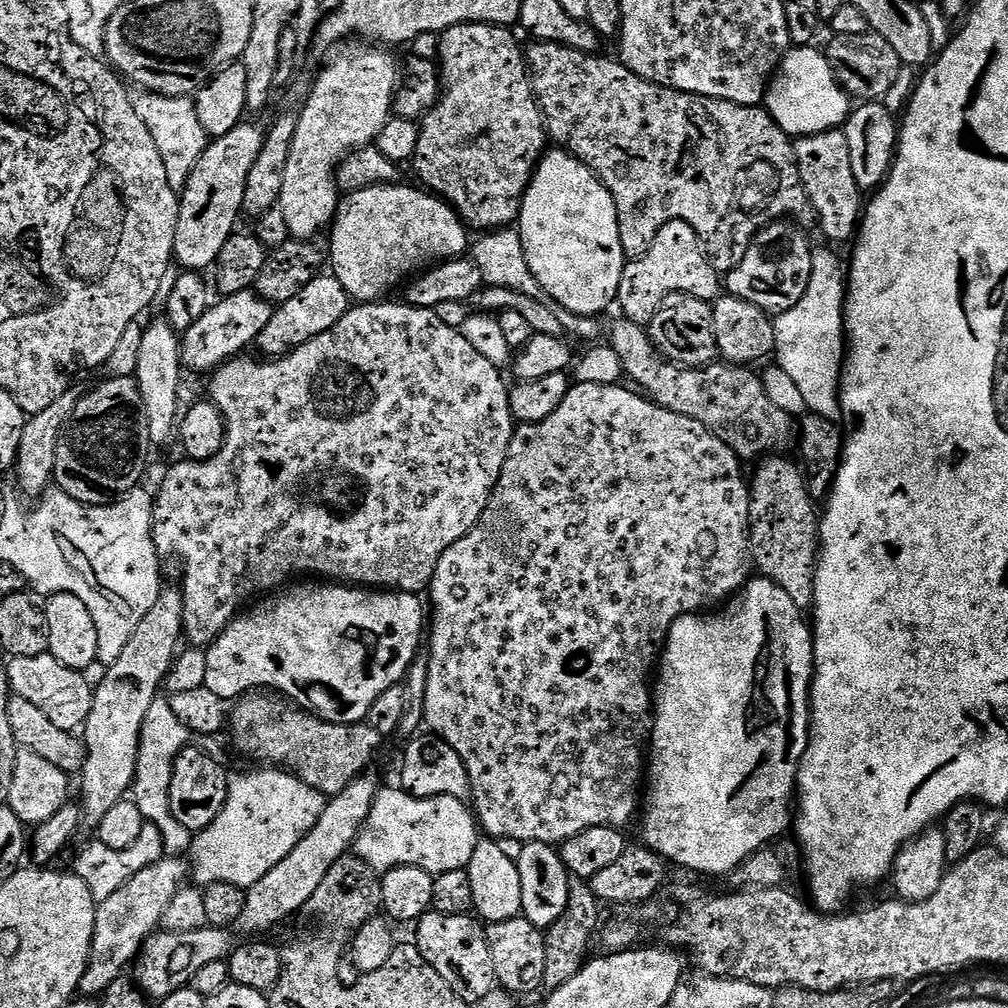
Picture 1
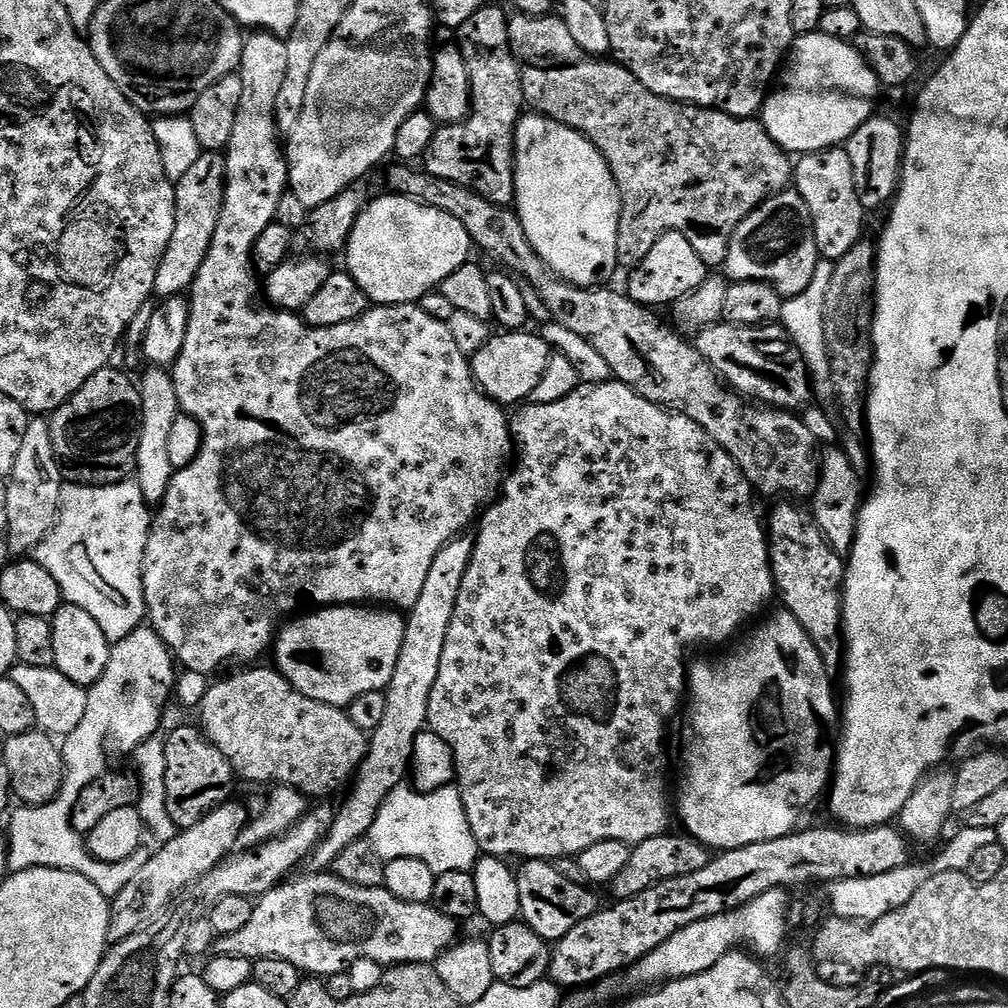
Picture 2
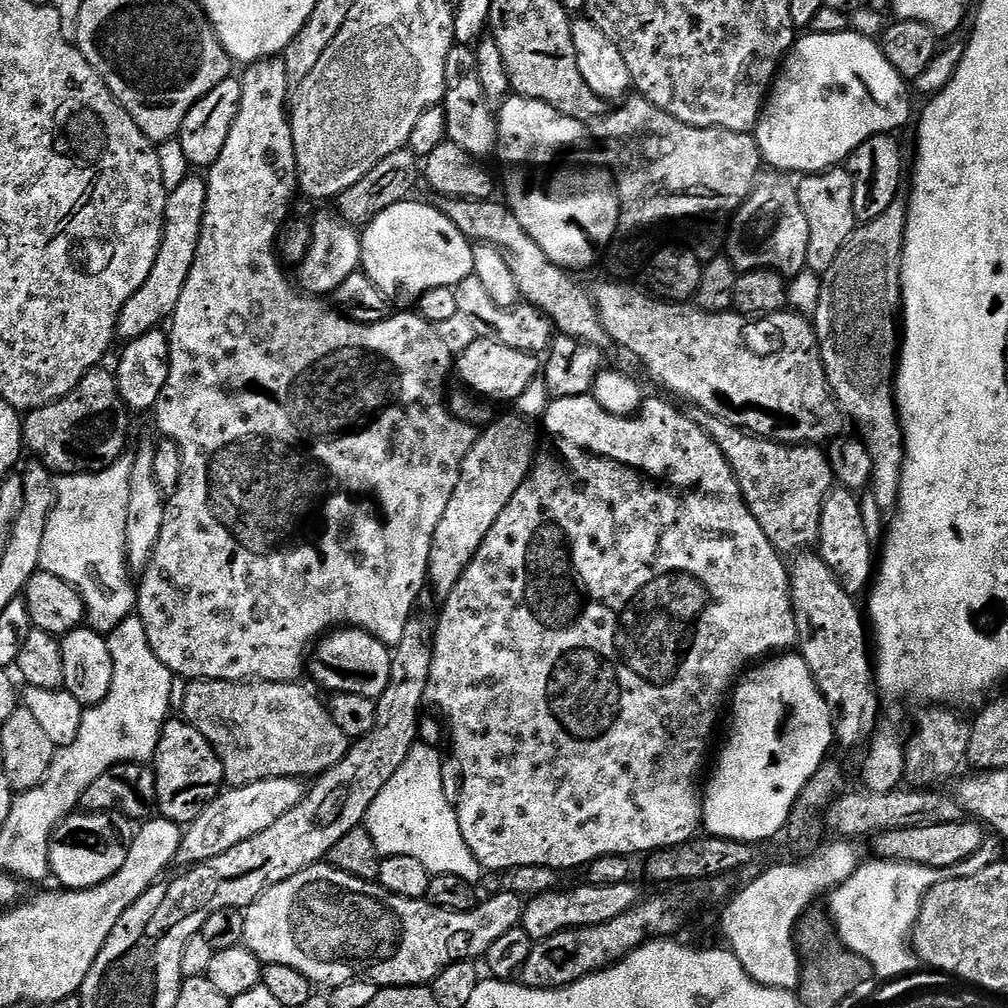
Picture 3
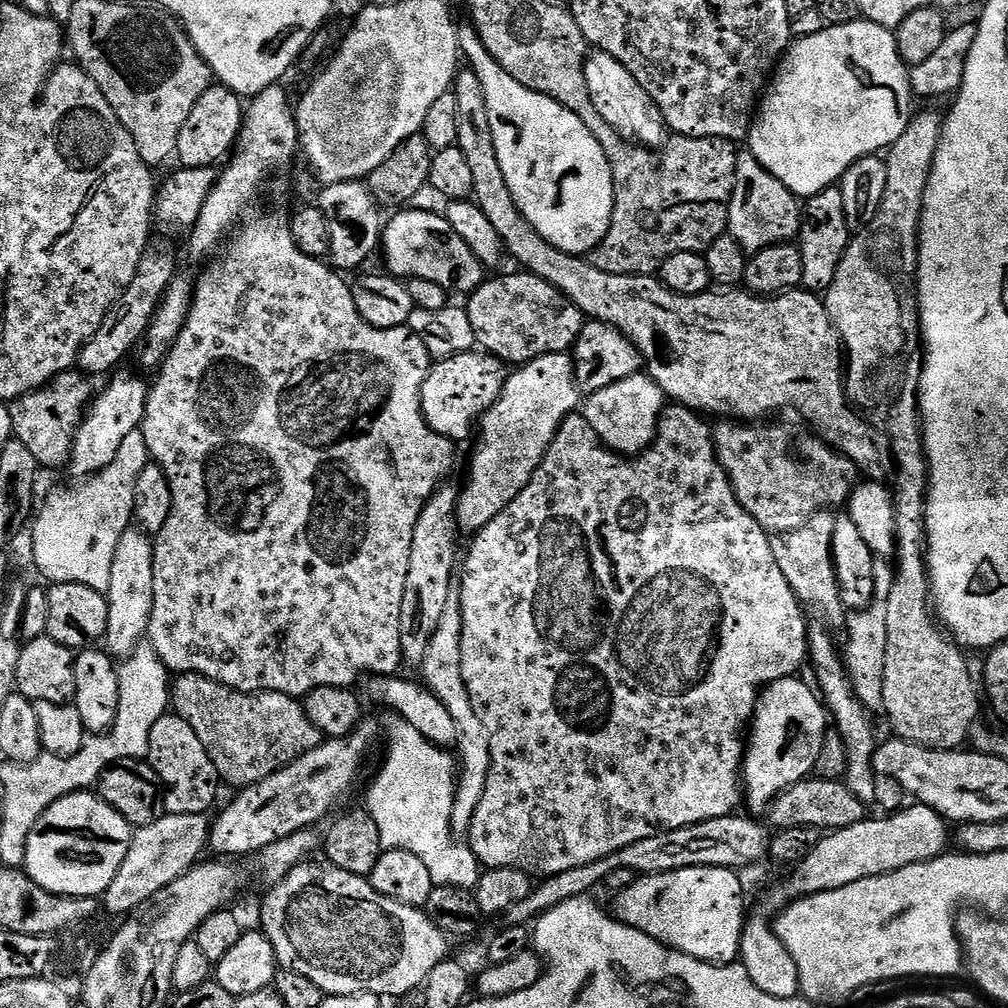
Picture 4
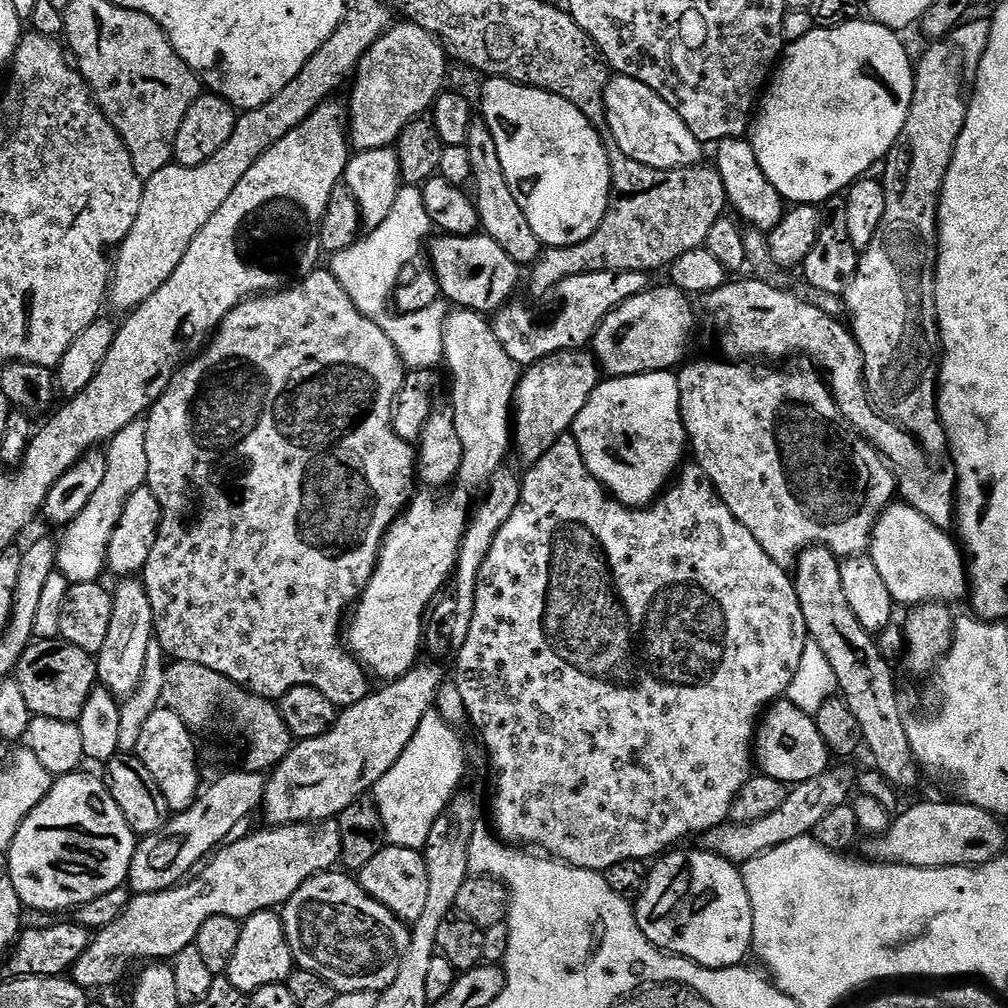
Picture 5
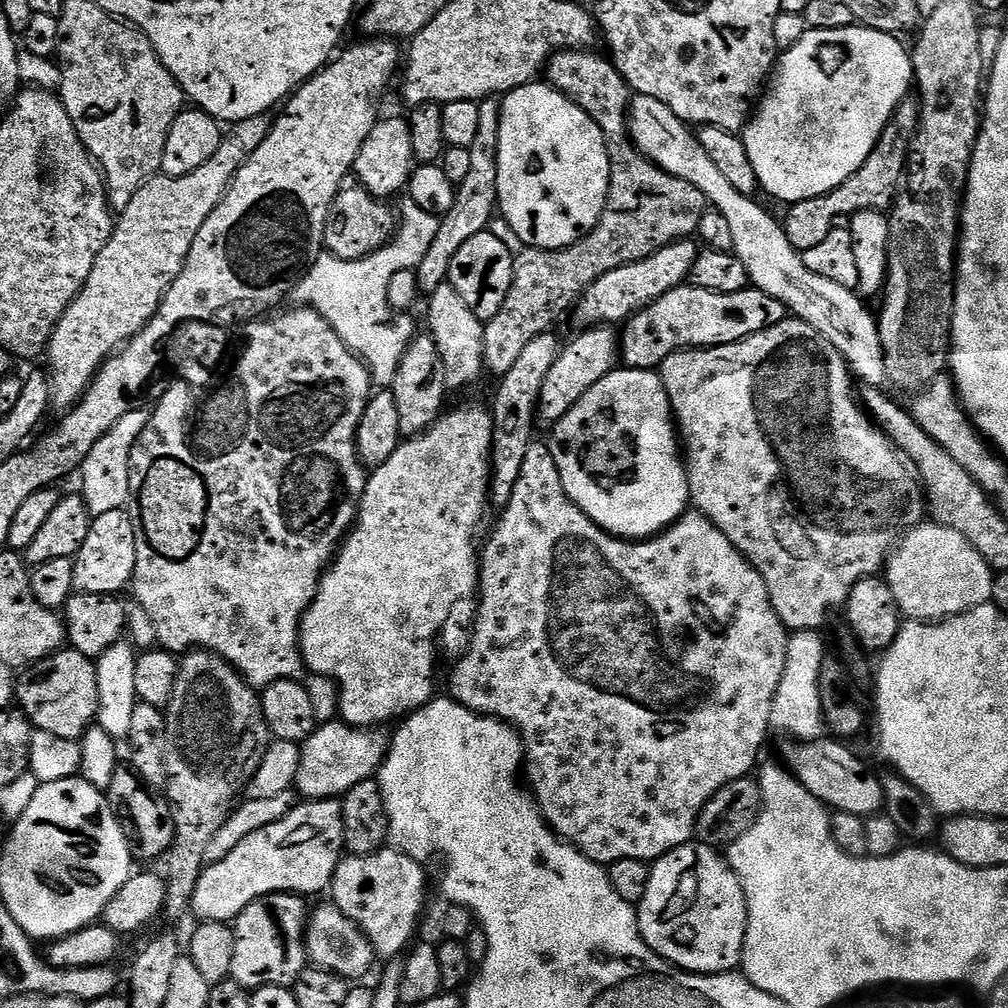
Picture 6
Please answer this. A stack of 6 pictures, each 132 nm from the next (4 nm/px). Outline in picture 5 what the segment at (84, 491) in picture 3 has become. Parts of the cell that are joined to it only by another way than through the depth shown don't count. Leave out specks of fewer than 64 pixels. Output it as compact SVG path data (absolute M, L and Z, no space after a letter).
M143 419L136 420L130 426L126 426L115 436L106 448L106 478L102 478L102 486L94 493L94 498L86 502L86 510L78 514L63 529L64 537L59 537L56 550L56 566L69 584L81 584L91 580L99 581L100 575L105 575L106 561L108 559L108 547L110 546L110 534L114 534L114 526L118 526L118 518L134 490L145 487L148 479L148 463L146 462L146 423Z

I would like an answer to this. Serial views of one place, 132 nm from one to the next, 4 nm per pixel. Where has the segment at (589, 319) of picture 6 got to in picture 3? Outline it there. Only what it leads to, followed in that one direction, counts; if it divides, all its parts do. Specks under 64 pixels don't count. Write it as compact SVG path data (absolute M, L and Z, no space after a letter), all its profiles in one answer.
M477 276L462 278L455 287L458 298L460 315L468 321L469 328L473 328L477 337L502 342L506 346L514 346L514 350L531 352L533 354L547 353L554 339L554 329L550 318L545 312L539 312L535 306L521 302L507 308L498 306L490 298L490 294L482 287L482 282Z

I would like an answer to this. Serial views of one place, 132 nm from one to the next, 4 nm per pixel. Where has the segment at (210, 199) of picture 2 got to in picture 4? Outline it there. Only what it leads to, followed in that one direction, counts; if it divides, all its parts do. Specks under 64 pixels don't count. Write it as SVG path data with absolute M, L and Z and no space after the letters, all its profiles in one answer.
M149 251L134 274L134 282L126 286L120 301L108 311L106 318L102 318L102 326L98 326L96 333L85 342L78 361L79 371L89 377L97 378L96 376L102 375L103 372L111 373L120 366L115 364L122 363L127 356L131 357L134 349L143 340L145 330L152 325L170 282L175 280L177 275L174 253Z

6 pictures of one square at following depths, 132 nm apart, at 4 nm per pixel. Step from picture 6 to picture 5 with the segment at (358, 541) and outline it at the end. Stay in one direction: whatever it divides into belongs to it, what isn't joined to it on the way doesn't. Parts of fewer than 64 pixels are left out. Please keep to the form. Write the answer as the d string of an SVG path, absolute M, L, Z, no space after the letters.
M420 491L409 499L407 509L384 535L376 569L346 624L348 651L369 677L377 676L380 682L401 680L421 659L420 639L423 641L426 636L424 611L428 603L430 608L441 595L440 587L449 583L456 569L460 543L470 517L467 491Z

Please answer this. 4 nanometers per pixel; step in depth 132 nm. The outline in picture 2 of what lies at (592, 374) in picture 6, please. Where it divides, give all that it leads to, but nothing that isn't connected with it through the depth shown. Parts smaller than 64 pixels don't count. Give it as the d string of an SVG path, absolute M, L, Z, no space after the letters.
M461 534L438 550L438 558L434 558L430 575L422 586L422 595L412 608L407 609L402 650L398 650L398 666L394 666L394 674L386 689L386 711L382 723L370 734L368 753L356 769L347 789L348 797L341 802L340 808L338 804L330 830L310 857L310 864L316 867L313 869L331 869L346 846L365 839L388 795L401 787L409 775L415 739L428 728L430 694L434 691L434 682L438 682L442 646L446 646L446 633L450 631L454 606L458 606L458 590L462 588L462 578L470 564L473 543L471 535Z

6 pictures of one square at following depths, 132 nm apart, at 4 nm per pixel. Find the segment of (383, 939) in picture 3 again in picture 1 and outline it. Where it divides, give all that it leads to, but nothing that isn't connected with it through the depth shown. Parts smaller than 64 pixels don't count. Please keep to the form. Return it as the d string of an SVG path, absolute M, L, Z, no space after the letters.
M206 927L193 932L165 932L157 930L140 949L140 955L134 964L135 983L145 997L153 1001L174 994L174 990L187 988L194 974L215 960L225 959L234 947L233 933L222 928Z

